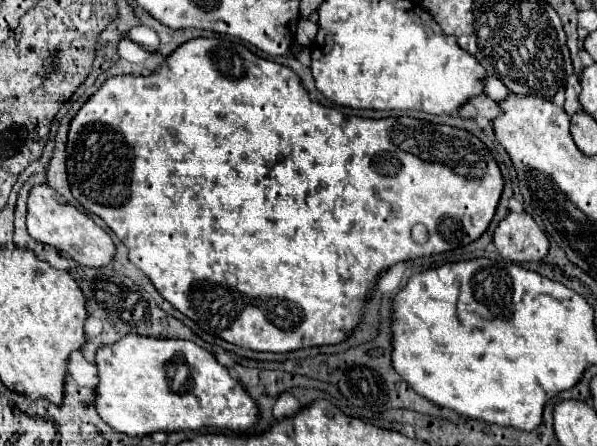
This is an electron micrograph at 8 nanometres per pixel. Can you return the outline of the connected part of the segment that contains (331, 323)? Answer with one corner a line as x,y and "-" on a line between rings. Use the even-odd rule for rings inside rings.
195,38
181,44
161,70
149,76
109,78
73,118
67,142
67,174
73,196
117,234
129,248
129,260
153,282
157,292
205,332
257,352
293,352
347,340
355,328
359,328
367,294
381,272
397,262
441,254
455,250
457,242
465,246
477,240
489,228
503,192
503,174
497,160
493,160
495,156
489,148
461,128
431,124
409,116
381,120
343,116
335,108
313,102
291,68
259,58
245,46
221,38
-
415,224
427,228
429,238
425,244
411,238

